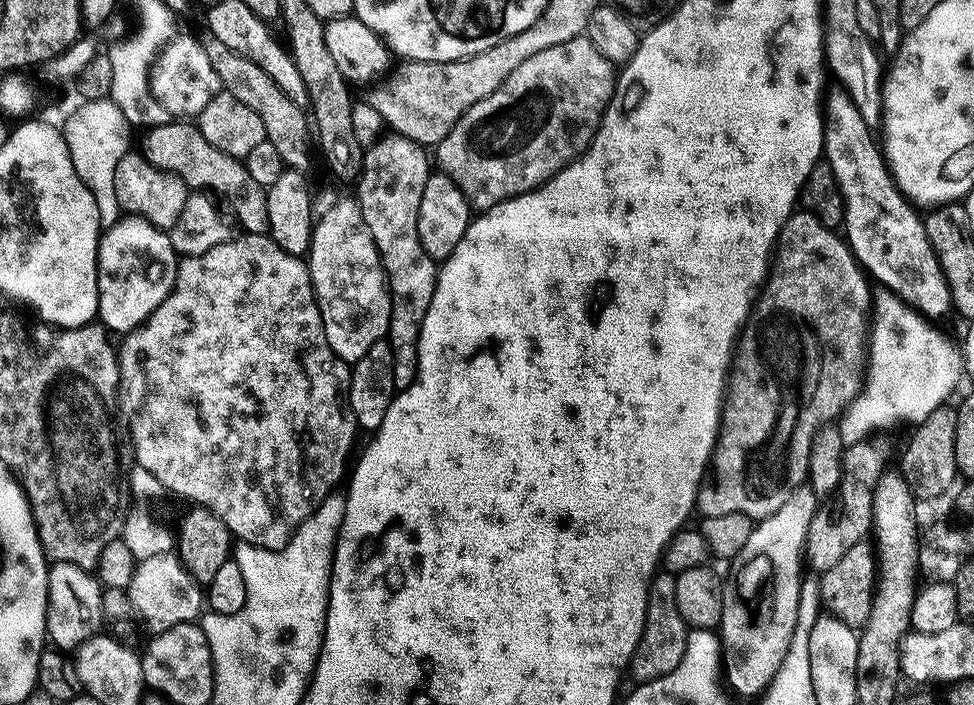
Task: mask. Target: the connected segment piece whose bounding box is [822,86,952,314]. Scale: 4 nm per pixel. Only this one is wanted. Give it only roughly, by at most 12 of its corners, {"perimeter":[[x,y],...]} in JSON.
{"perimeter":[[845,88],[822,100],[842,228],[873,281],[921,313],[952,295],[924,221]]}

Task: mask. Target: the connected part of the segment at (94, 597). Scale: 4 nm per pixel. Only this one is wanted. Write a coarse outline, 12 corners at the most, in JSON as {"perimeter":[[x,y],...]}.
{"perimeter":[[87,568],[48,570],[47,639],[74,650],[97,635],[102,585]]}

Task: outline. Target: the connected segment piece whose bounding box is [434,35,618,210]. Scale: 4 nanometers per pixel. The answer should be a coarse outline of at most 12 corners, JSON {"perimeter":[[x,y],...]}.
{"perimeter":[[587,35],[522,62],[435,145],[476,210],[592,145],[618,72]]}

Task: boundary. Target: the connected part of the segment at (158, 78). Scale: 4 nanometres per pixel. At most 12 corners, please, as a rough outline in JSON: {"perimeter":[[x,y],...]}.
{"perimeter":[[199,39],[160,49],[148,85],[172,118],[195,118],[221,92]]}

